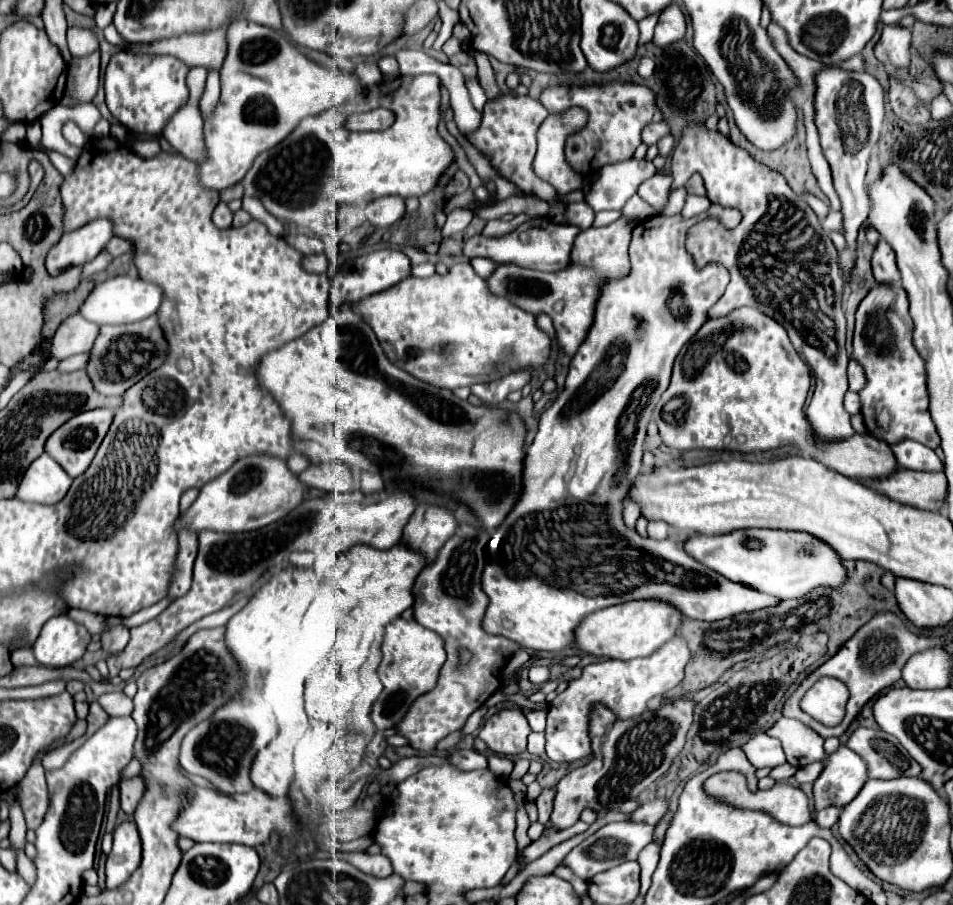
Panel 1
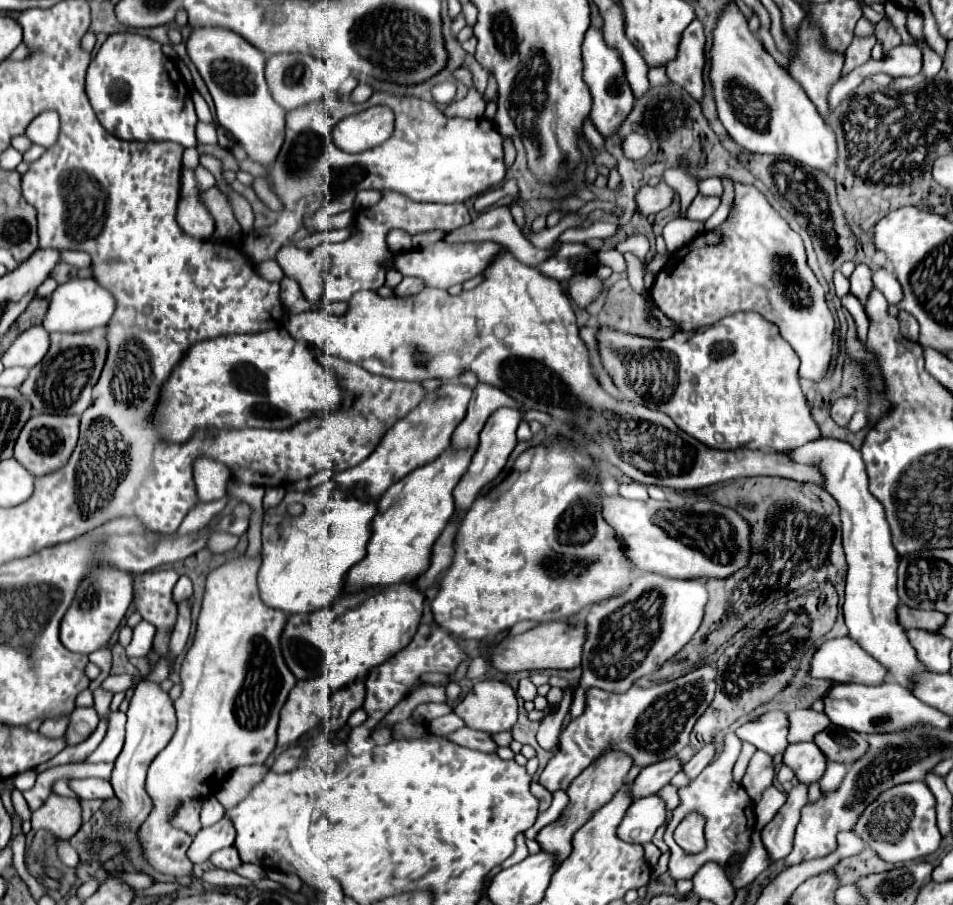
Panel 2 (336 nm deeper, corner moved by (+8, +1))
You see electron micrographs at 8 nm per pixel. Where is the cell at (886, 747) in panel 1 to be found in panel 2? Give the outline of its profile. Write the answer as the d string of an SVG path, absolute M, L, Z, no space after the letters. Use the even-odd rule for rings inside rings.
M829 725L821 733L817 733L813 743L823 751L827 759L841 763L849 763L851 759L857 759L859 755L863 755L863 751L867 751L865 735L837 725Z

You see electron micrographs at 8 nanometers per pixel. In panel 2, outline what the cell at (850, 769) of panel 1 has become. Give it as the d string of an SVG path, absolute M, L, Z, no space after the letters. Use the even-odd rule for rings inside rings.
M791 743L783 753L783 765L791 767L797 781L813 783L819 781L825 771L825 755L815 747L815 743Z

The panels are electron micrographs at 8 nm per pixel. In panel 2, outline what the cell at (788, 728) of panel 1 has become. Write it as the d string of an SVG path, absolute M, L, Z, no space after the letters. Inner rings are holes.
M799 709L789 713L791 727L789 727L789 743L799 743L799 741L813 741L813 737L829 727L829 719L825 713L817 713L813 709Z

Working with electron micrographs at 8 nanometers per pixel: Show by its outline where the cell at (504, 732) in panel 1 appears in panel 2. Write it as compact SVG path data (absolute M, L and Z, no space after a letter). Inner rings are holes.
M479 681L455 707L455 713L467 727L493 735L517 723L517 697L503 681Z

